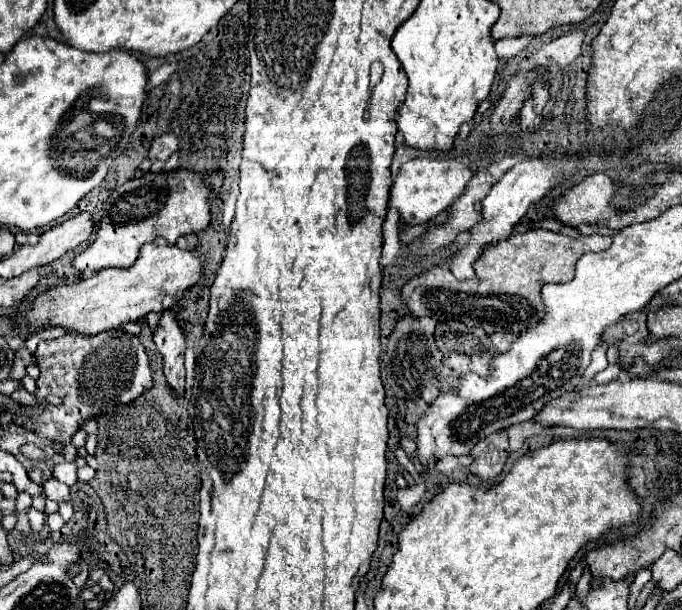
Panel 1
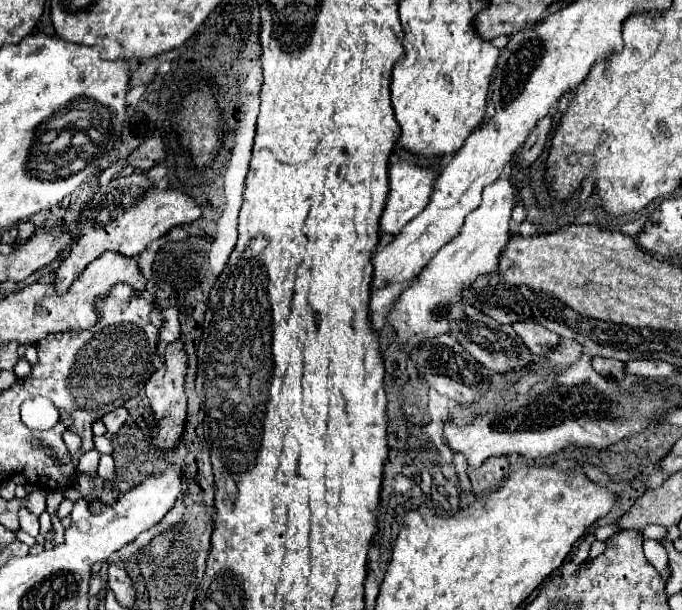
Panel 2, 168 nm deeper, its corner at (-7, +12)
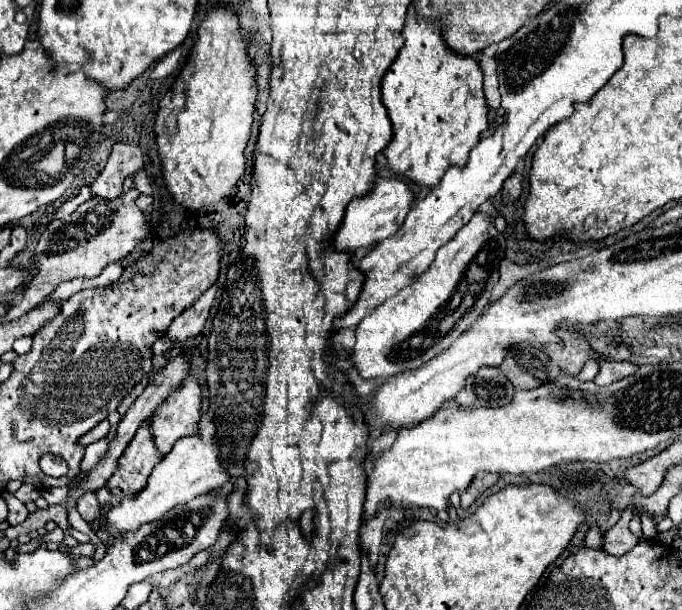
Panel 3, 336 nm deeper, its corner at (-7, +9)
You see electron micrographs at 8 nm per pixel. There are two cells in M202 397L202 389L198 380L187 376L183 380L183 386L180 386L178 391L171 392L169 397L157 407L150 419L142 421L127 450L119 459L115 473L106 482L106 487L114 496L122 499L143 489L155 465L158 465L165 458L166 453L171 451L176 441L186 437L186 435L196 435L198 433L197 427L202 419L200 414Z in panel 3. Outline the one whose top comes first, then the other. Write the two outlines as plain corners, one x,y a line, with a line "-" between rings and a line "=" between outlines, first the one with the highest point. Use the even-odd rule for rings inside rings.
187,376
178,391
171,392
169,397
157,407
150,417
159,452
169,453
178,439
186,435
196,435
198,424
202,419
202,389
198,380
=
150,419
142,421
127,450
119,459
115,473
107,480
106,487
119,498
134,495
147,484
149,475
166,454
159,452
151,432

